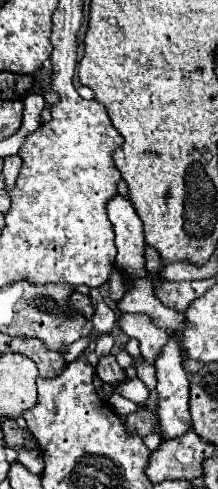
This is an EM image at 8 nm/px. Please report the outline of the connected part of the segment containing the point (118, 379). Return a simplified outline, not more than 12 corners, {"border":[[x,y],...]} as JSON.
{"border":[[111,354],[99,360],[97,374],[105,384],[129,380]]}

